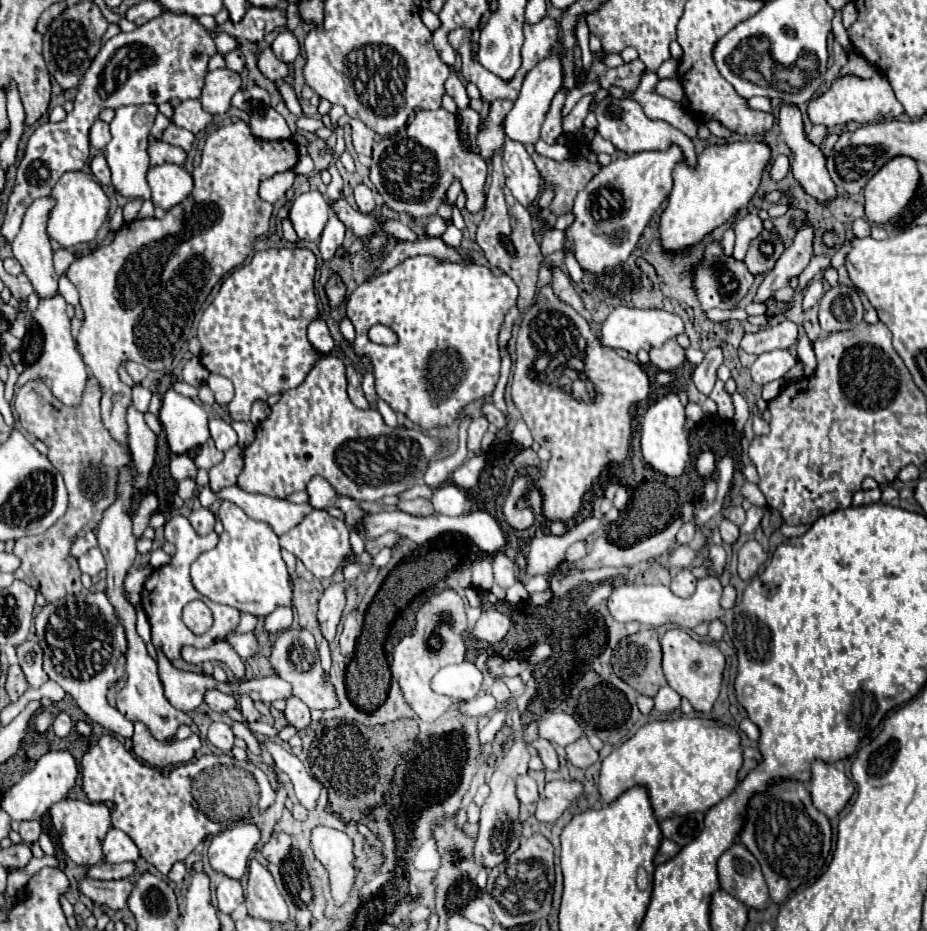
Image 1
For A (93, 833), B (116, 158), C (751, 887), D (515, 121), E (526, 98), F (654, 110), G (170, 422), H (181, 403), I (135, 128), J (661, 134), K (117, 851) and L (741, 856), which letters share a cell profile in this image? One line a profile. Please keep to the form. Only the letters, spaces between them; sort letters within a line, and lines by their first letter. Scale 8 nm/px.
A
B I
C L
D E
F
G H
J
K

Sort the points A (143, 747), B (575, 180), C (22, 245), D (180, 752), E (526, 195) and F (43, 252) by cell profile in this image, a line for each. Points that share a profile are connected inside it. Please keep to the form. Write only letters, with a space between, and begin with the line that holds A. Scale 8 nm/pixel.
A D
B
C F
E

